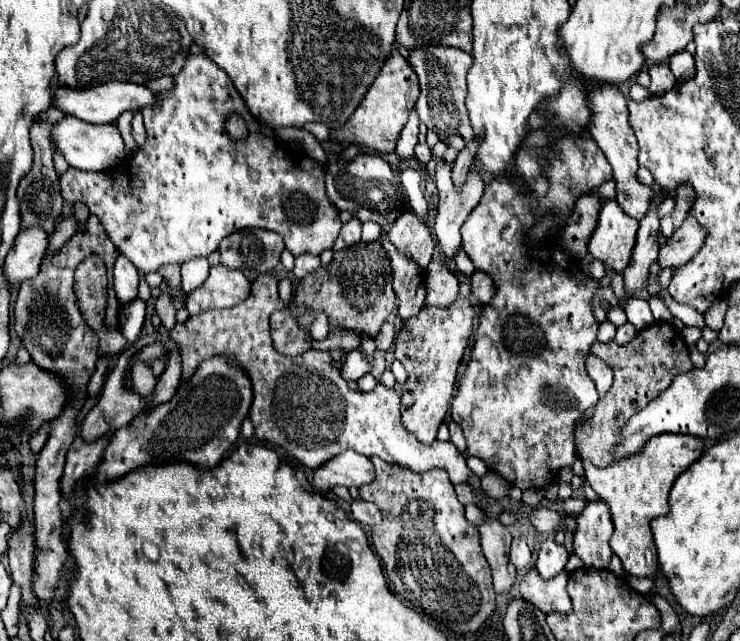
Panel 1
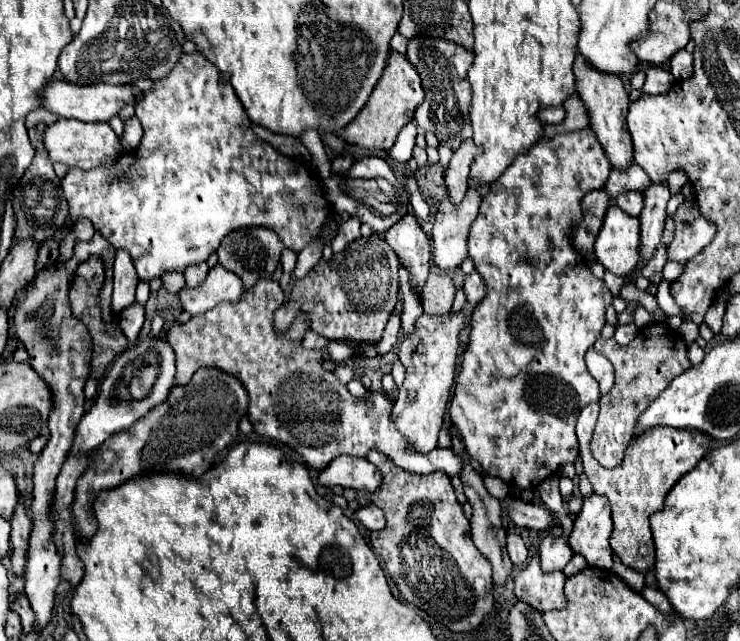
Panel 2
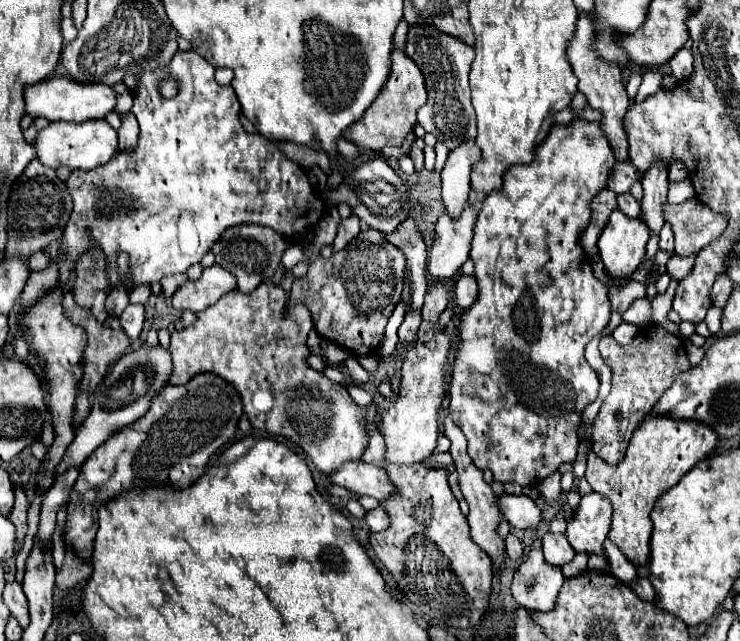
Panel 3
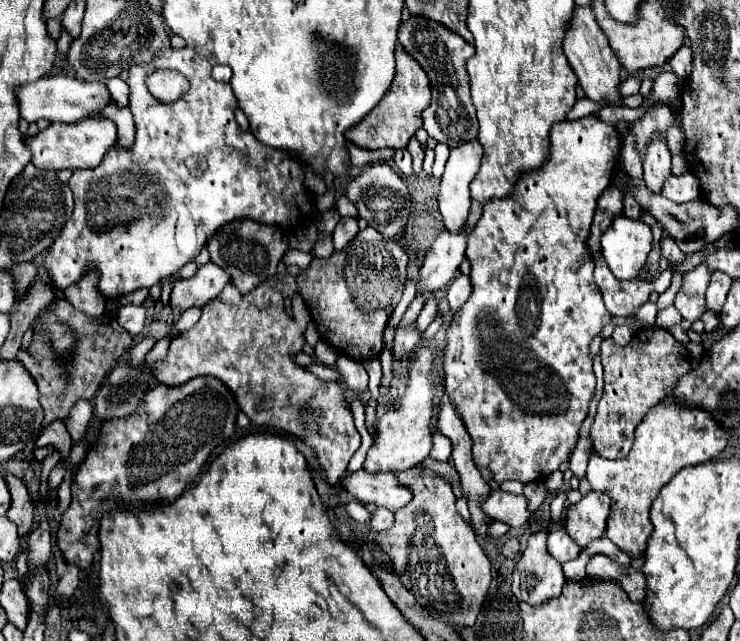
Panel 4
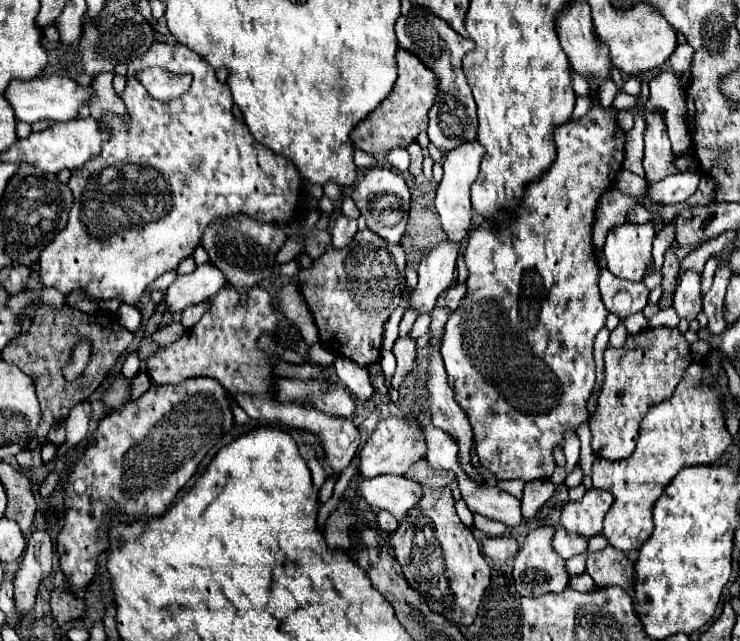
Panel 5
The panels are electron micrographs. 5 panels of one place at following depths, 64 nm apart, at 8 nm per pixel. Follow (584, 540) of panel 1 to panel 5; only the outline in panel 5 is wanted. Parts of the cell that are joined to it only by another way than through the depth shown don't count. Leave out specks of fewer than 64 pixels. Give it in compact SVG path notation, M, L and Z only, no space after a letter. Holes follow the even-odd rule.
M590 488L582 500L566 502L562 506L562 526L568 532L578 532L586 538L592 538L602 532L602 522L612 502L614 498L606 490Z

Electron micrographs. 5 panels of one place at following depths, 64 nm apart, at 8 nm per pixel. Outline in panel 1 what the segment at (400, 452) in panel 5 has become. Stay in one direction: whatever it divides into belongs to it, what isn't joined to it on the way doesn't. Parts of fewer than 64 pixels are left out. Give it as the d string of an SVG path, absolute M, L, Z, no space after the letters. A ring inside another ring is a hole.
M456 298L452 308L448 310L424 308L416 318L406 320L396 336L394 354L408 372L408 380L402 384L402 396L400 396L402 424L422 444L432 444L436 440L438 426L446 418L448 406L454 396L458 364L464 356L468 336L472 334L474 316L476 314L472 306L466 302L466 298ZM430 312L438 312L438 316L432 318L432 322L430 322Z

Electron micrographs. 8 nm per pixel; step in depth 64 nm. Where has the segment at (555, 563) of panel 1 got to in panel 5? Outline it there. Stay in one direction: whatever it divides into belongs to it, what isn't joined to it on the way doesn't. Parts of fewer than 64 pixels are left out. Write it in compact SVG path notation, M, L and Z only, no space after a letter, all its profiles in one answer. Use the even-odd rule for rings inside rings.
M560 528L554 536L554 548L556 552L562 556L562 558L572 558L576 554L582 554L586 552L588 548L588 538L580 536L580 534L572 534L572 532L566 532L564 528Z

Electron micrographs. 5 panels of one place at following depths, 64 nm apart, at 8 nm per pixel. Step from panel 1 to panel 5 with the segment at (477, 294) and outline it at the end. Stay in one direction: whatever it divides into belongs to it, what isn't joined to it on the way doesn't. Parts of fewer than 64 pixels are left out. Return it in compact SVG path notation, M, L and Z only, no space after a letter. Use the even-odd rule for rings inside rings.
M452 284L452 288L448 288L448 292L444 294L444 300L446 300L446 306L450 308L450 310L454 310L458 304L460 304L460 300L464 298L464 288L466 288L466 284Z

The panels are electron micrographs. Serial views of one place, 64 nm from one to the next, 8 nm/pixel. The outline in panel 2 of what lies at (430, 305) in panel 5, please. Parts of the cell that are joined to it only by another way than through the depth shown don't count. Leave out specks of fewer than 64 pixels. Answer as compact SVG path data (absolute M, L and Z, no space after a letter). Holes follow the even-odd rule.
M468 190L462 204L452 208L448 196L440 202L434 230L432 230L432 264L444 272L458 268L468 256L468 232L476 220L480 196L476 190Z

